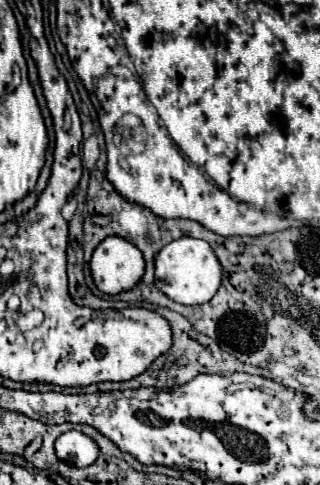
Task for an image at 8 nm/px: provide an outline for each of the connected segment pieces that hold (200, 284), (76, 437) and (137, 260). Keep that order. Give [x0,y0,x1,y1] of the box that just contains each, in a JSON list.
[[156,236,222,304],[56,430,100,468],[90,236,146,294]]

